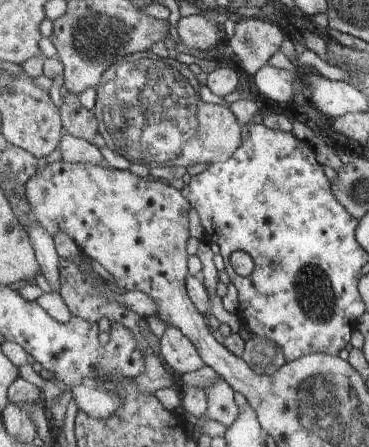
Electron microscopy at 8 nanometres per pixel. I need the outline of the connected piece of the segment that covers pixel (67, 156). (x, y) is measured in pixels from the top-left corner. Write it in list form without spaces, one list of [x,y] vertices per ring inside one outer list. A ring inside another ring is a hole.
[[[65,132],[62,144],[59,144],[59,150],[63,161],[70,163],[89,163],[99,166],[106,164],[100,148],[106,146],[103,137],[98,133],[92,142],[72,136]]]

